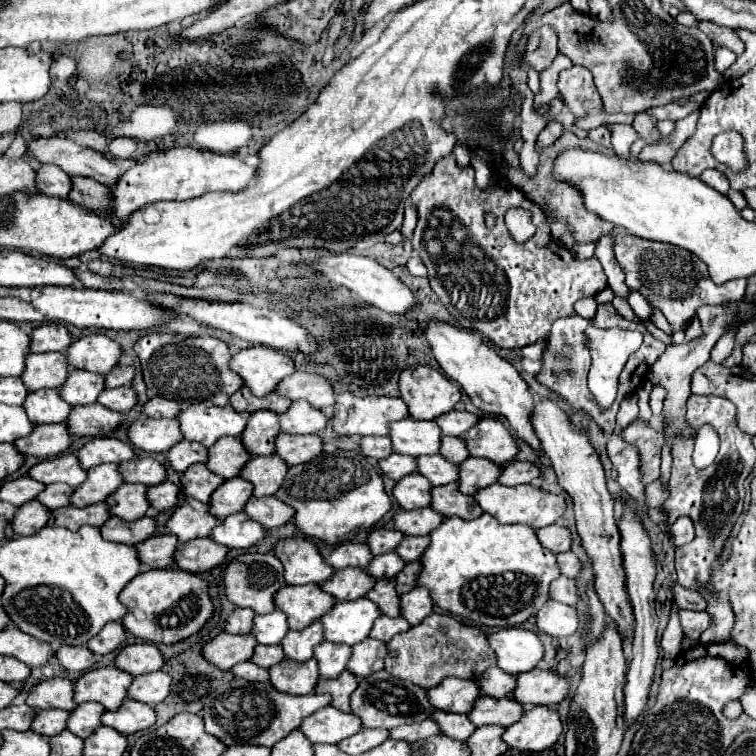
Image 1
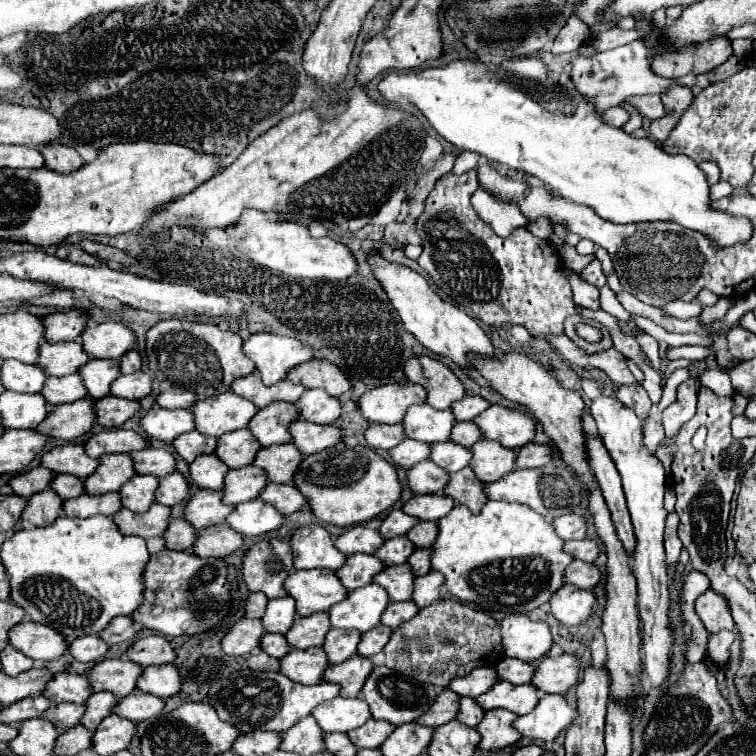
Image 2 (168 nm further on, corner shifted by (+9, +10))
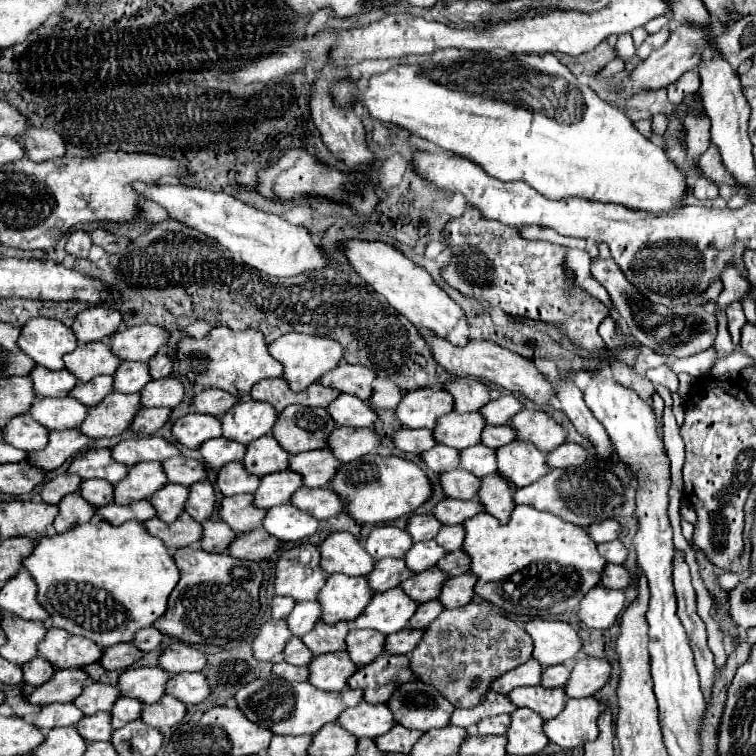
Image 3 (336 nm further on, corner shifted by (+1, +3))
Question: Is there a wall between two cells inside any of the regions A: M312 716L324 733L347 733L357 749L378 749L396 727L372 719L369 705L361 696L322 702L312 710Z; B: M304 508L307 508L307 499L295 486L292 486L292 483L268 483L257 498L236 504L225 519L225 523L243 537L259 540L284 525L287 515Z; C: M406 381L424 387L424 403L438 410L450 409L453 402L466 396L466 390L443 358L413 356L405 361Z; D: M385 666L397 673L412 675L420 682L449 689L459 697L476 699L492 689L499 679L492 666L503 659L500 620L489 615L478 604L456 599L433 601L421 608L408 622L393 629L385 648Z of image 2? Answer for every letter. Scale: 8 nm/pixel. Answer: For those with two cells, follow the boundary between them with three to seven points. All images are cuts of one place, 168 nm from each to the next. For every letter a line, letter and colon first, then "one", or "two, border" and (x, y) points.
A: two, border (371, 719), (369, 718), (363, 724), (345, 732)
B: two, border (258, 497), (272, 505), (284, 517)
C: one
D: two, border (491, 667), (477, 666), (467, 673), (455, 676), (446, 685), (446, 688)

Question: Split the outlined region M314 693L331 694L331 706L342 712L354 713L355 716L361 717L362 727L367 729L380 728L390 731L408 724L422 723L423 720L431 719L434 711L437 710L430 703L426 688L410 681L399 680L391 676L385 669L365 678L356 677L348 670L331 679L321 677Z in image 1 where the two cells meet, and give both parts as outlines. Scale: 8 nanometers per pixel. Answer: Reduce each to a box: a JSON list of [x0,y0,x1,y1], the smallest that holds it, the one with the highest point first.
[[351,669,437,731],[314,670,359,713]]

